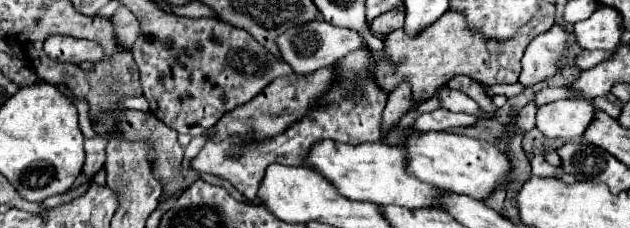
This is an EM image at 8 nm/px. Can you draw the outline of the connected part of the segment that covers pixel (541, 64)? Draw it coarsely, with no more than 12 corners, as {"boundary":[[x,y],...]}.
{"boundary":[[566,31],[530,41],[518,83],[534,87],[558,71]]}

